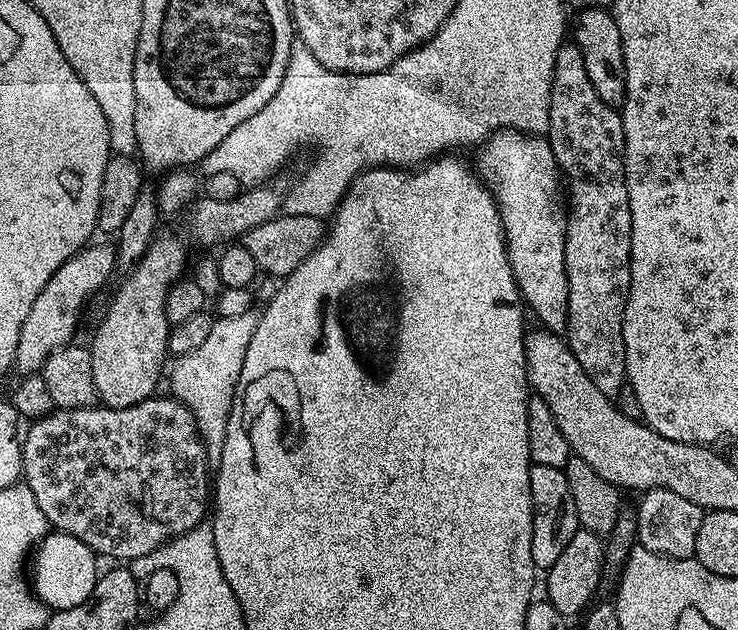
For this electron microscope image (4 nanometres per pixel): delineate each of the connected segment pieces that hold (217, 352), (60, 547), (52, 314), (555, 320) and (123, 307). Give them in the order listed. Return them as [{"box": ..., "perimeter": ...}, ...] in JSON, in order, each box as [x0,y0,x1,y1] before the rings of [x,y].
[{"box":[170,307,260,454],"perimeter":[[[255,307],[235,318],[220,316],[213,319],[210,334],[203,340],[202,346],[184,355],[177,355],[174,360],[176,365],[170,368],[172,396],[192,411],[200,439],[210,454],[218,454],[226,442],[226,426],[238,378],[242,374],[242,362],[246,362],[246,350],[250,347],[250,338],[254,338],[254,330],[258,330],[259,321],[260,312]]]},{"box":[30,531,100,611],"perimeter":[[[55,531],[47,534],[37,545],[32,563],[30,574],[32,568],[33,591],[49,609],[55,611],[73,608],[91,599],[96,581],[100,577],[100,570],[96,568],[98,558],[92,548],[65,532]]]},{"box":[14,243,118,374],"perimeter":[[[111,243],[109,244],[96,244],[91,246],[85,246],[80,249],[79,252],[73,254],[73,256],[64,263],[59,270],[54,274],[54,278],[50,278],[50,282],[46,282],[46,286],[42,286],[42,294],[38,294],[38,298],[34,298],[34,306],[30,306],[30,314],[26,314],[26,322],[22,322],[22,334],[18,338],[18,350],[16,351],[16,363],[14,365],[15,371],[20,371],[20,374],[36,374],[41,371],[46,362],[46,358],[50,358],[50,354],[54,354],[59,348],[66,348],[69,344],[73,343],[74,337],[72,336],[76,332],[76,327],[80,324],[80,315],[84,312],[84,307],[99,294],[104,288],[104,283],[112,276],[112,271],[117,271],[118,265],[116,262],[116,250]]]},{"box":[474,128,568,333],"perimeter":[[[501,128],[479,145],[474,171],[484,182],[484,187],[496,199],[500,221],[504,227],[504,245],[508,248],[508,261],[516,279],[516,288],[527,311],[541,320],[547,331],[563,333],[568,327],[568,283],[566,282],[566,230],[568,213],[563,195],[556,193],[558,169],[554,150],[543,135],[520,132],[516,128]]]},{"box":[90,235,188,408],"perimeter":[[[157,235],[146,254],[136,263],[135,268],[120,284],[116,297],[108,304],[100,325],[96,328],[96,337],[90,343],[92,353],[92,369],[94,370],[94,386],[99,403],[105,408],[129,408],[141,404],[153,395],[154,384],[161,376],[164,359],[170,356],[170,325],[166,318],[166,298],[173,284],[185,275],[184,263],[188,256],[184,253],[184,244],[176,236]]]}]

